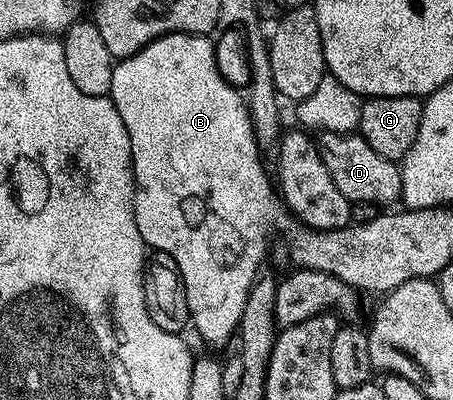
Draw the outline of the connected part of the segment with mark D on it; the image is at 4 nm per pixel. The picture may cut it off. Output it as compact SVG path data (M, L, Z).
M320 132L316 136L317 152L323 157L323 165L327 165L327 173L331 173L331 181L335 181L335 189L347 197L350 204L374 203L377 209L385 209L388 203L401 199L401 168L394 160L379 157L371 145L359 133L337 134Z

